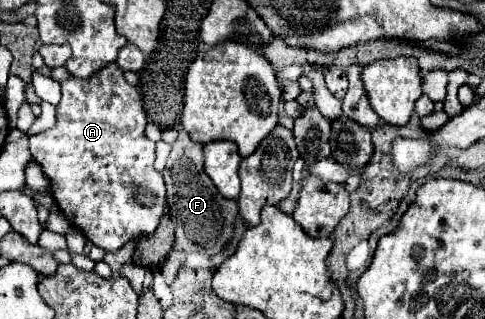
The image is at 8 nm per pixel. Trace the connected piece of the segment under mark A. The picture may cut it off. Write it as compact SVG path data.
M107 63L89 79L71 77L61 81L61 101L57 105L57 125L45 133L29 137L31 155L39 161L49 177L49 191L57 201L65 219L79 227L97 247L117 251L129 239L137 239L157 229L165 209L165 181L155 171L155 143L145 137L147 117L143 111L141 93L129 85L117 63Z

